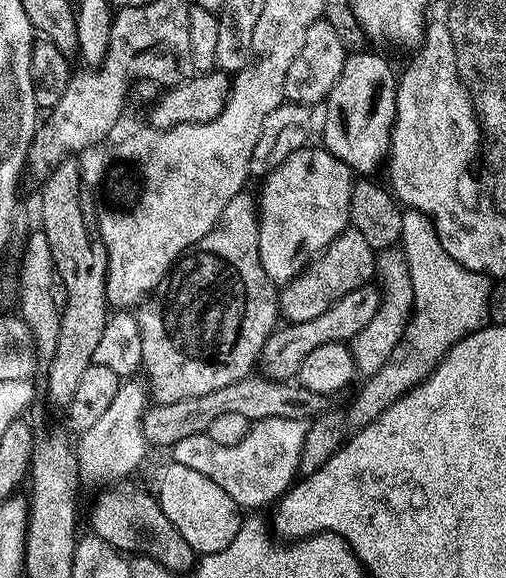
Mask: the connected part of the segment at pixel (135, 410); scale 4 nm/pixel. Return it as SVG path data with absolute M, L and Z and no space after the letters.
M128 379L121 382L110 409L90 429L79 432L75 440L76 460L80 466L81 480L89 479L99 485L111 485L129 478L131 471L140 467L140 462L150 452L150 445L144 440L142 424L144 413L150 406L147 386L140 380Z

